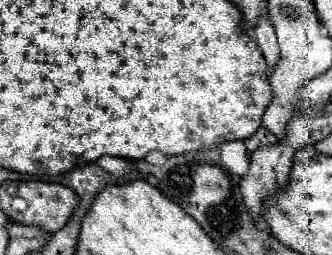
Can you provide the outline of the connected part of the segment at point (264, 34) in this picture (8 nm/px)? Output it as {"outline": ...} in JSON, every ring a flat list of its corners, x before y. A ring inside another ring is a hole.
{"outline":[[259,17,257,25,253,29,253,35,255,35,255,41,257,41,261,53,267,57,267,65,273,69,273,65,279,59,279,47,277,47,275,31,273,31,273,27,271,27,267,17]]}

